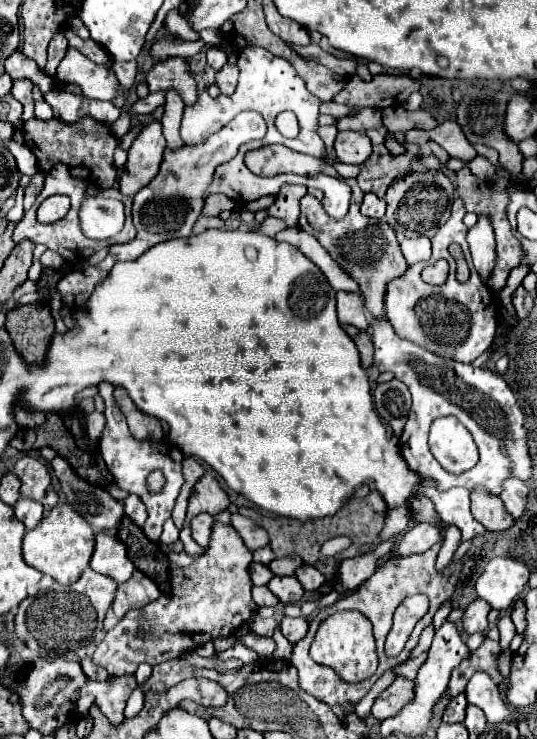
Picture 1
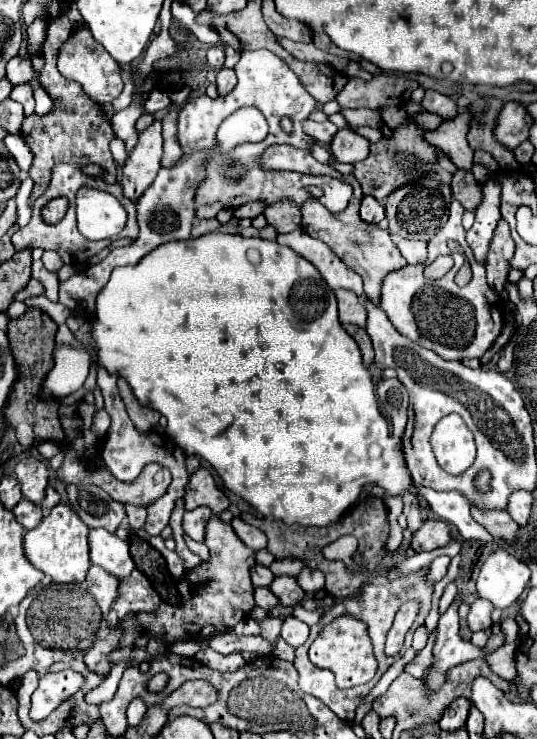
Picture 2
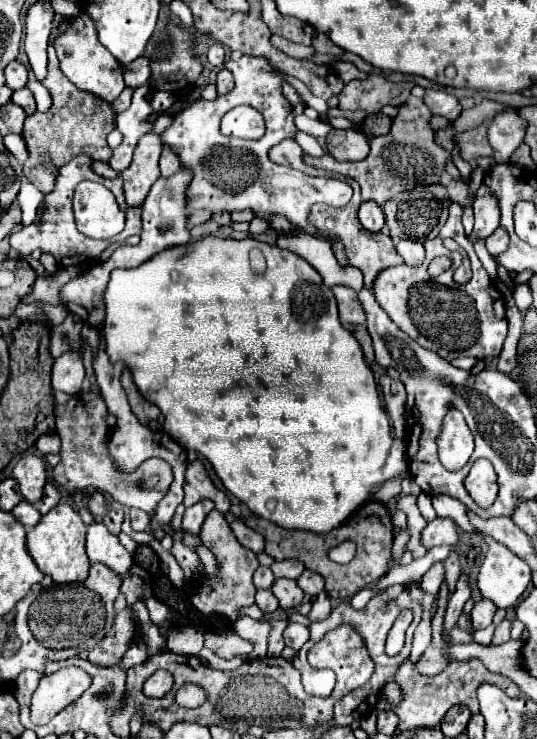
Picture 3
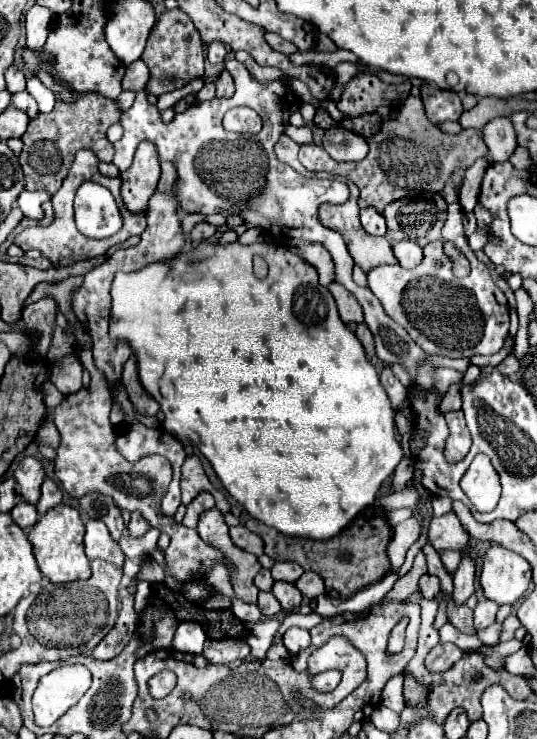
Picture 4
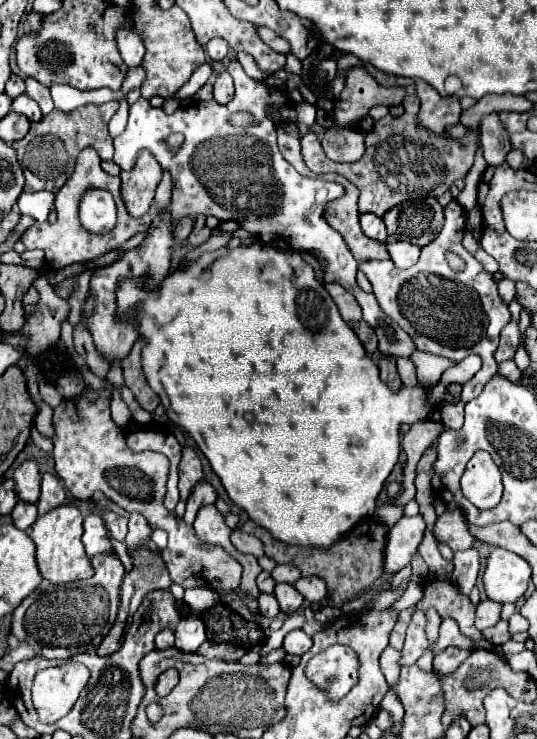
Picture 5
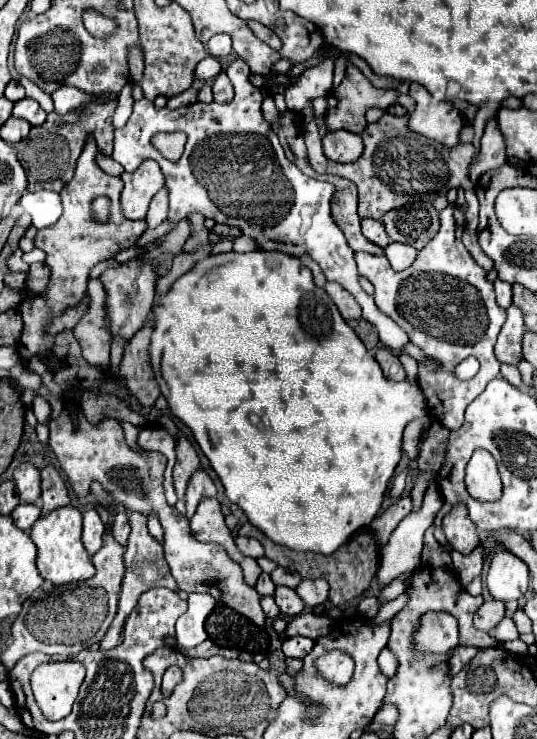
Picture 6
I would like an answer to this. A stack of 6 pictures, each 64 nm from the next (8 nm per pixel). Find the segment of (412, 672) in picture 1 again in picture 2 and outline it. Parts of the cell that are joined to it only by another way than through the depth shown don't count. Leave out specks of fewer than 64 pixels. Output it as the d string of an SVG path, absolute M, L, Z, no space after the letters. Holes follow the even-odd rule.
M436 630L430 634L426 648L424 648L422 652L418 652L416 658L406 666L406 672L410 672L414 678L424 678L424 676L430 672L432 662L434 662L434 656L432 656L434 642L436 642Z

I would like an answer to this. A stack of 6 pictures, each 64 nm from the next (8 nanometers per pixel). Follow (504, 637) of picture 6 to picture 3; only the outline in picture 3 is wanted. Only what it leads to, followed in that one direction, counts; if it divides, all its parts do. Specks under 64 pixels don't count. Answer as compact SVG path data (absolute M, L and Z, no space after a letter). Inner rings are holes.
M490 624L488 628L476 630L476 632L472 634L472 636L474 636L474 642L478 642L478 644L490 644L490 642L492 642L492 636L494 636L494 630L496 630L494 624Z

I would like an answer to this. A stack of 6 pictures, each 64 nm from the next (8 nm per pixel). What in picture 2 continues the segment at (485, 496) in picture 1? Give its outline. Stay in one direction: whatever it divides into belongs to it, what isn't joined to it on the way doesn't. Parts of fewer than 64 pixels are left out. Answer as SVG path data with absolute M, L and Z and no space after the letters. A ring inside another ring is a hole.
M472 508L472 518L484 526L494 538L504 542L516 542L518 524L508 516L504 510L492 510L492 512L480 512L478 508Z

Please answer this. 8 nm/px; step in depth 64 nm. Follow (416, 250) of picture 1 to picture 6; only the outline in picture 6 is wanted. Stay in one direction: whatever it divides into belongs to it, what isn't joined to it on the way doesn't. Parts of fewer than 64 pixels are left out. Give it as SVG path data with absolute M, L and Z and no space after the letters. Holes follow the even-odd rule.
M392 242L392 244L388 244L388 246L384 248L384 254L386 254L390 266L392 266L396 272L400 272L400 270L406 270L406 268L414 262L414 258L416 258L416 248L408 246L408 244L396 244L396 242Z

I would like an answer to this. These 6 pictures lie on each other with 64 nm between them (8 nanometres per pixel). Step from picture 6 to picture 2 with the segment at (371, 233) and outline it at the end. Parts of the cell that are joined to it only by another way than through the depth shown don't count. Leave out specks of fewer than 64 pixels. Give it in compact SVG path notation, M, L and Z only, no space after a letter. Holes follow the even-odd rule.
M364 196L362 206L360 206L360 216L368 224L380 224L384 220L384 206L376 198Z

